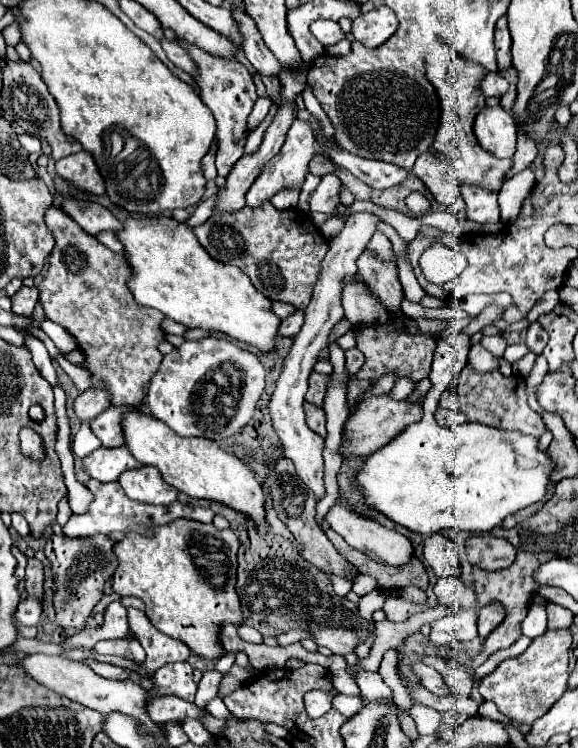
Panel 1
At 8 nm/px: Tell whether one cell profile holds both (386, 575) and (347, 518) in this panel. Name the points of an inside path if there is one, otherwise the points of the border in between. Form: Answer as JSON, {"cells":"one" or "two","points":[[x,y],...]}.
{"cells":"two","points":[[329,529],[340,534],[352,548],[360,550],[360,552],[382,564],[403,566],[410,561],[411,555],[414,553]]}

